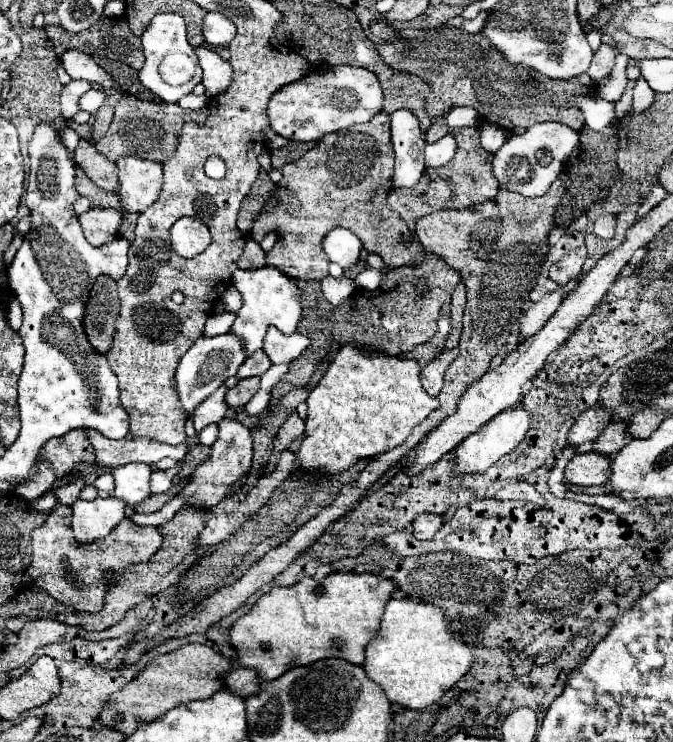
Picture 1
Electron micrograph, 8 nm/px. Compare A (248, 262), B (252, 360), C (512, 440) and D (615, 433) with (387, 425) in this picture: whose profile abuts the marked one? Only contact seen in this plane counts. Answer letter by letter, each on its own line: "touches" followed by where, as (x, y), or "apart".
A: apart
B: apart
C: apart
D: apart

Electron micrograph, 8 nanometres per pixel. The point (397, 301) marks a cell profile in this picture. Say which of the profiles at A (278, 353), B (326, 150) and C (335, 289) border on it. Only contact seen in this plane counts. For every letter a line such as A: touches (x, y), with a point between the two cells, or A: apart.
A: touches (305, 347)
B: touches (408, 264)
C: touches (330, 302)

